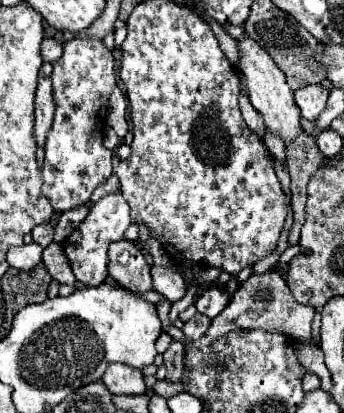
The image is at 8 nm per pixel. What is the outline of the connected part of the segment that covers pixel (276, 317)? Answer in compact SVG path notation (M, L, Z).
M268 270L268 272L264 272L264 274L252 274L246 282L242 282L242 284L238 286L238 290L234 292L230 304L222 310L220 316L216 316L216 318L212 320L212 324L210 324L210 328L208 328L206 334L212 336L212 338L222 338L222 336L228 334L230 330L264 328L264 330L270 330L270 332L286 334L286 336L290 336L290 338L294 338L294 340L298 340L298 342L310 342L310 324L312 324L312 318L314 318L314 308L312 308L312 306L300 306L300 304L292 298L292 294L290 294L290 290L288 290L284 278L282 278L276 270Z

